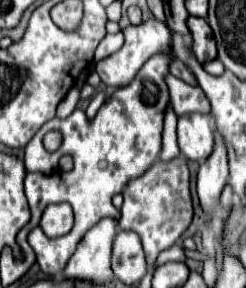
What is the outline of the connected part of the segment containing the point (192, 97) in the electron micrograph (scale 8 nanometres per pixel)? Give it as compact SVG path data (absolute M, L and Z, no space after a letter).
M168 76L168 88L170 88L170 104L176 116L190 114L190 112L202 112L202 114L210 112L208 98L198 86L190 86L180 78Z

